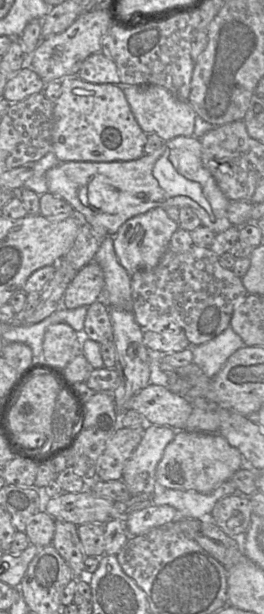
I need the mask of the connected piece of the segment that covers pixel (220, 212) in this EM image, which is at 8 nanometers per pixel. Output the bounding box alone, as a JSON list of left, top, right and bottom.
[45,136,232,241]

